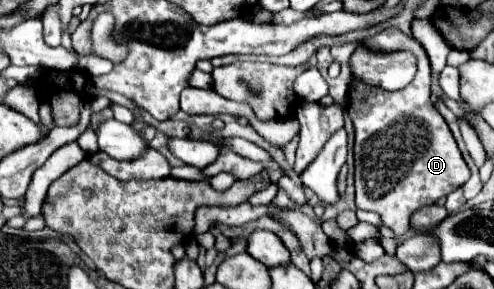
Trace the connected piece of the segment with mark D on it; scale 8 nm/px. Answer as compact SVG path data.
M386 28L380 34L376 34L374 38L366 40L364 44L370 46L372 50L384 50L384 52L410 50L418 58L416 78L412 80L412 86L406 86L404 90L386 92L382 88L370 88L370 86L364 86L354 80L350 82L350 90L348 90L348 94L350 94L348 114L356 128L356 144L354 144L356 206L360 210L374 210L376 214L380 214L384 226L394 230L396 236L402 236L410 228L410 216L418 208L436 204L442 196L448 196L450 192L460 188L470 178L470 168L464 162L460 148L458 148L448 124L444 122L440 112L430 102L432 68L430 68L430 60L428 60L426 50L422 48L422 44L416 38L406 36L404 32L400 32L396 28Z

